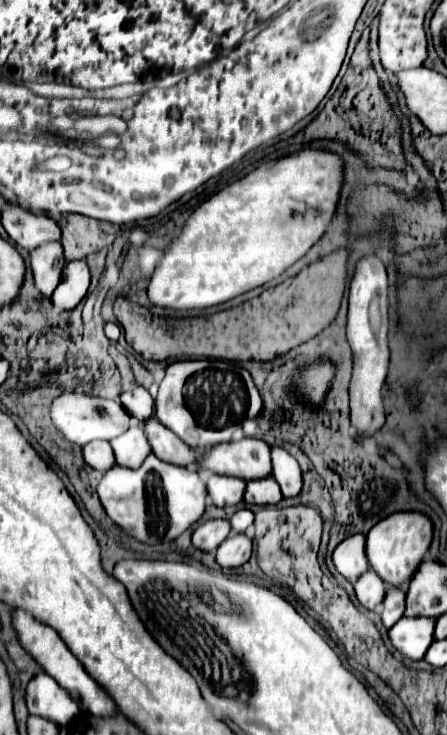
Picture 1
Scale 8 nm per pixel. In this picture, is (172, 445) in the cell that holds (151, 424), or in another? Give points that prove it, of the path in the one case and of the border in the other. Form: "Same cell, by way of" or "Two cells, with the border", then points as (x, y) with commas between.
Same cell, by way of (163, 434)

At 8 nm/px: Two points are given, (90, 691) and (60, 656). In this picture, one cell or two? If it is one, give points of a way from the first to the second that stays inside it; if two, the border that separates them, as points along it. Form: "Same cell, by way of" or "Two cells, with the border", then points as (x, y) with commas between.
Same cell, by way of (76, 672)

